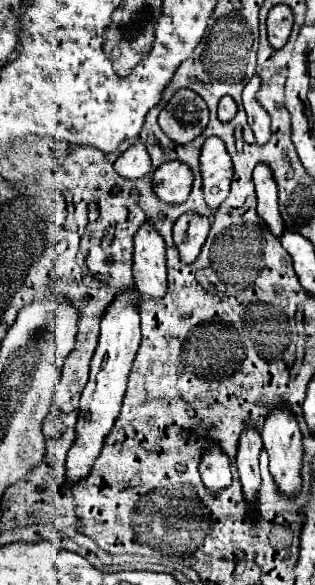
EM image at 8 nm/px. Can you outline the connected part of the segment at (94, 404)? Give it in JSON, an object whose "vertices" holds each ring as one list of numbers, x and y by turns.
{"vertices":[[137,289,123,291,107,307,107,311,101,319,99,345,97,345,93,361,91,361,91,377,89,377,89,383,87,383,87,387,81,395,81,403,79,403,81,413,79,413,79,421,77,421,77,441,69,449,69,455,67,455,67,481,69,483,77,483,89,475,91,465,99,457,99,451,103,447,107,433,111,431,115,419,119,417,121,401,123,401,125,387,127,387,127,375,129,375,131,363,133,363,135,353,141,343,137,303,139,303]]}

